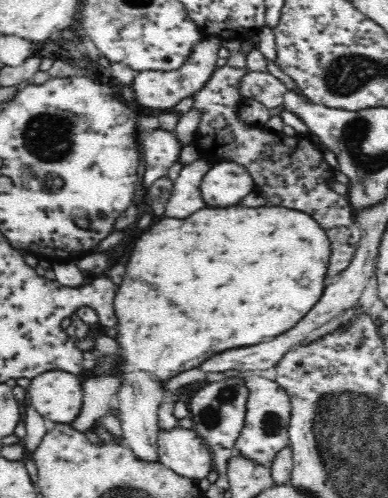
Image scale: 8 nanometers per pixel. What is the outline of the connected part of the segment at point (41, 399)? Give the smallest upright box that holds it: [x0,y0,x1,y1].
[26,372,82,425]

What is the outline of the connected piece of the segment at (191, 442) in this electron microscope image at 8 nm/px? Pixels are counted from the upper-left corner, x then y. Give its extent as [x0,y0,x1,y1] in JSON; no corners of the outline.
[158,427,214,482]

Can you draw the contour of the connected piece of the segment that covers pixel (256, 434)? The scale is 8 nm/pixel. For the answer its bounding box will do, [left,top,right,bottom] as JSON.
[225,370,291,465]

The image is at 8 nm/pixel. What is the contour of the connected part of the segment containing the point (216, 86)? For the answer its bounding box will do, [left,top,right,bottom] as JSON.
[193,65,362,276]

